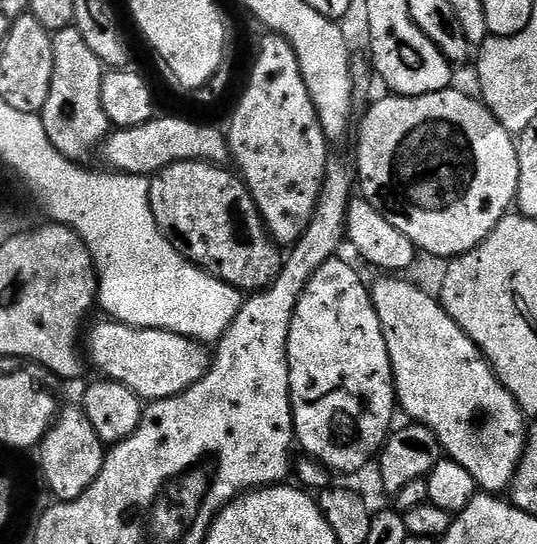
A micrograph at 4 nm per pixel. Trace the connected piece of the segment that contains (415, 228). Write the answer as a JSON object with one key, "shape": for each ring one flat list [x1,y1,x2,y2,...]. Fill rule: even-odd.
{"shape":[[450,89,431,93,430,95,420,95,419,97,388,97,381,99,365,115,365,120,361,123,361,140,357,143,357,163,355,159,355,175,359,180,359,191,363,194,364,202,370,203,399,233,406,235,418,252,429,255,438,255,442,261,448,261,458,255,466,255,471,249,478,247,483,240,495,229,495,225,503,216,510,214,517,198,519,189,519,157,517,156,517,145,514,136,505,126,489,112,480,98,472,99,469,95,464,95,461,91]]}

